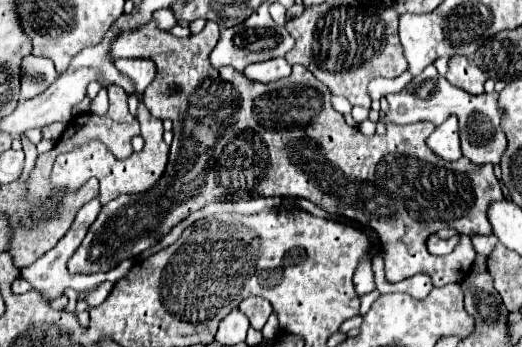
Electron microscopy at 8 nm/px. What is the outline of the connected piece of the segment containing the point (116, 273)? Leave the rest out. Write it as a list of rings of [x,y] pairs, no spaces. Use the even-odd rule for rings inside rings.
[[[98,197],[92,199],[90,203],[86,203],[86,205],[78,211],[78,215],[76,215],[70,231],[64,235],[62,241],[58,241],[58,247],[50,249],[50,251],[44,253],[38,261],[34,261],[32,265],[28,265],[28,267],[24,267],[24,269],[20,271],[20,275],[34,287],[34,291],[38,291],[38,293],[42,295],[42,299],[46,299],[46,301],[56,299],[56,297],[60,297],[62,291],[68,289],[68,287],[72,287],[72,289],[76,289],[76,291],[88,291],[88,289],[94,289],[96,285],[100,285],[100,283],[104,283],[104,281],[116,283],[116,281],[120,281],[120,279],[130,271],[130,267],[134,265],[135,261],[133,259],[126,259],[122,261],[118,267],[110,269],[108,273],[96,273],[96,275],[70,275],[70,273],[68,273],[66,261],[72,257],[72,253],[78,249],[78,245],[80,245],[82,239],[86,237],[86,231],[90,229],[90,225],[92,225],[94,219],[98,217],[100,207],[102,207],[102,205],[100,205],[100,199],[98,199]]]

